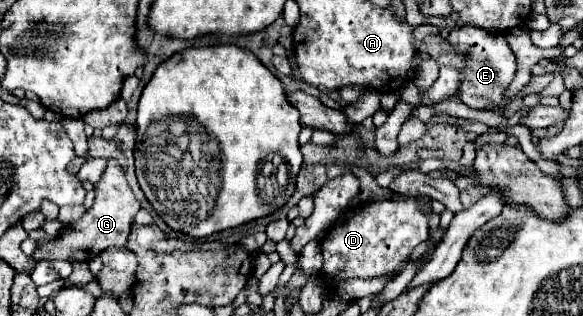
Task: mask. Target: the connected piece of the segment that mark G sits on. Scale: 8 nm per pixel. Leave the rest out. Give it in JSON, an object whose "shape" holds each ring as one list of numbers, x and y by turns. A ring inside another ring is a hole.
{"shape":[[111,159,107,161,107,169,103,173,103,179,95,187,97,187,95,205,89,211,85,211,85,215,81,219,65,225,61,229,59,237,53,237,49,241,39,239,37,241,39,249,31,255,33,263,39,263,41,259,49,259,49,261,63,259,63,261,71,261,71,263,91,261,107,247,113,247,113,245,121,247,127,243,127,237,129,237,129,231,133,225,133,217,137,215,137,211,141,207,139,207,139,201,133,197,129,185,125,181,123,169,119,167,117,161,111,161]]}

